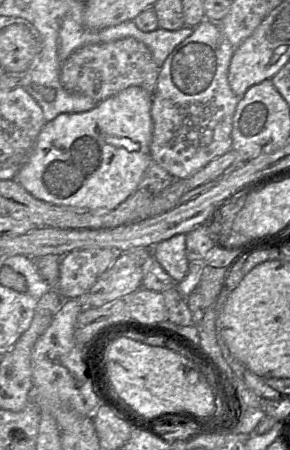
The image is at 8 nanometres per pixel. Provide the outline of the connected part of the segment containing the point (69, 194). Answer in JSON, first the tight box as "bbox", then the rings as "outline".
{"bbox":[16,86,153,210],"outline":[[[130,86],[82,113],[63,113],[47,122],[16,176],[33,197],[56,206],[113,210],[131,196],[152,162],[153,94]]]}

